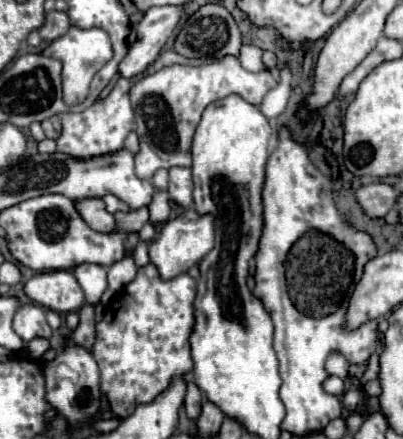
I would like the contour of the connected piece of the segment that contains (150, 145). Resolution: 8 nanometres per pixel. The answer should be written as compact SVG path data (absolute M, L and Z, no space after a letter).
M225 56L219 62L203 66L167 66L137 80L131 88L131 104L135 108L135 122L141 150L135 154L135 174L151 180L159 168L191 166L191 142L201 112L215 100L229 94L241 94L247 102L259 106L263 96L277 86L269 70L247 72L235 56Z

